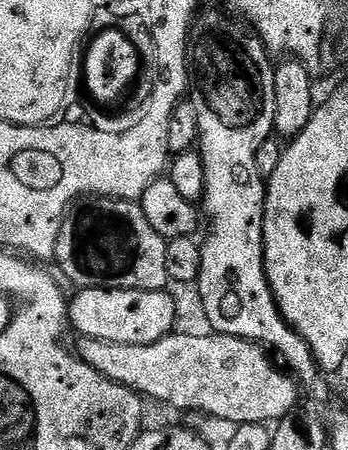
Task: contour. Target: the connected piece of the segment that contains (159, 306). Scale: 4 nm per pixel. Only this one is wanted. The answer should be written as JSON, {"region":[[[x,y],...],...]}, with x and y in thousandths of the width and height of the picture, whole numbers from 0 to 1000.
{"region":[[[236,640],[221,647],[216,662],[198,664],[201,724],[224,731],[221,738],[239,751],[273,751],[322,764],[368,764],[399,769],[402,764],[448,764],[448,756],[471,756],[489,742],[503,740],[500,713],[511,707],[511,680],[500,662],[477,644],[276,644]]]}

